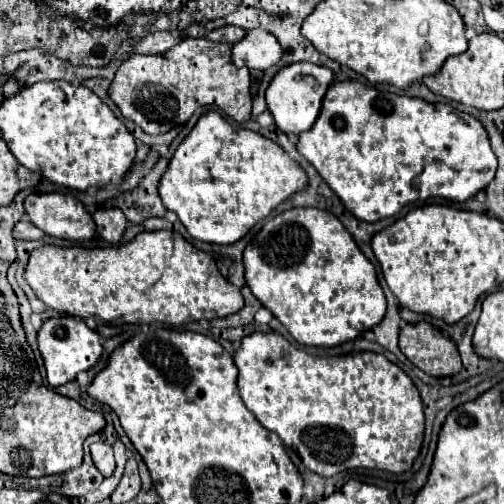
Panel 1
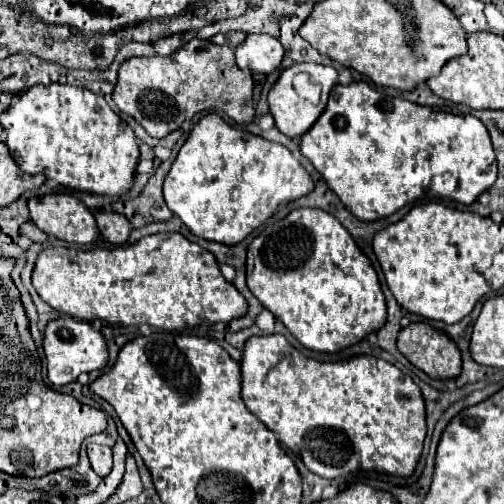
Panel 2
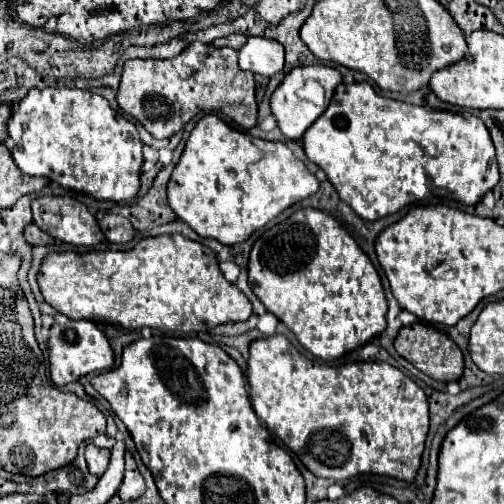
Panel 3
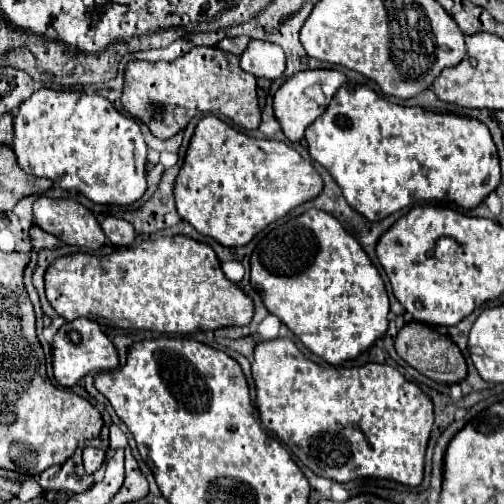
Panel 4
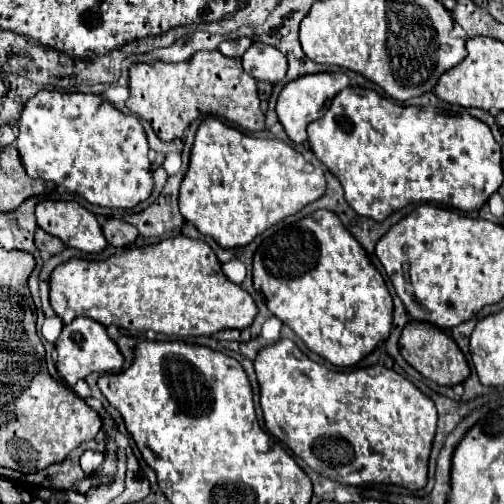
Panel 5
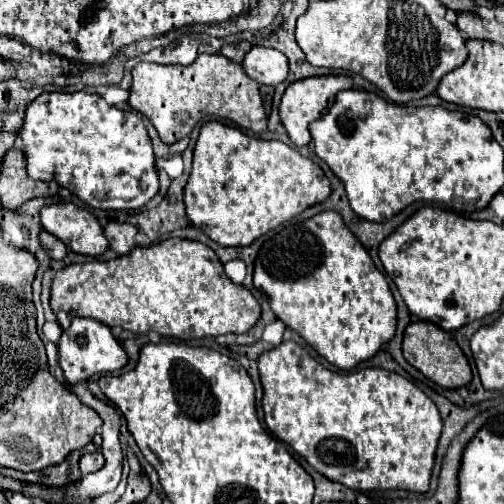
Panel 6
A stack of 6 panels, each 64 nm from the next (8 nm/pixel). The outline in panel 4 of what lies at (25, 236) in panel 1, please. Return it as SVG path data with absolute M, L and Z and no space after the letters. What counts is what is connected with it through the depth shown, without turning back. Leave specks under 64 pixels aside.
M36 224L30 230L30 238L32 238L32 246L36 250L54 250L58 246L58 238L44 232L44 230L40 230Z

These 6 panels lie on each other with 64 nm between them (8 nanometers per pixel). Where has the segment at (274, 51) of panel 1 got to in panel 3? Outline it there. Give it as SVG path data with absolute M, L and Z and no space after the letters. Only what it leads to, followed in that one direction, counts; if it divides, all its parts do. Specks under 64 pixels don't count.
M250 36L246 46L238 52L240 68L260 74L260 76L274 76L284 68L284 48L276 44L276 40Z

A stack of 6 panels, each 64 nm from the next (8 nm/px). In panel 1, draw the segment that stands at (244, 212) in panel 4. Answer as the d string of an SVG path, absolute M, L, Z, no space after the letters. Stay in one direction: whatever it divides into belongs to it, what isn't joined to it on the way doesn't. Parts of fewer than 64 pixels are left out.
M216 110L200 116L192 132L182 140L174 158L170 160L168 172L160 180L160 198L164 206L178 214L188 234L196 240L212 244L238 242L254 224L266 218L280 202L308 186L306 172L272 140L258 132L234 128Z

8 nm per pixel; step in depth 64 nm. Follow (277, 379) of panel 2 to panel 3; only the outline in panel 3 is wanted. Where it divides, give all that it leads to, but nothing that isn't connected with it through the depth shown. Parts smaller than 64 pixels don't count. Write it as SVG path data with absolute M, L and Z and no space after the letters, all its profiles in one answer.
M270 336L270 338L260 338L250 344L250 358L248 358L248 382L252 388L252 408L256 416L268 426L268 430L280 438L284 446L288 446L300 460L302 464L314 474L330 480L346 480L356 474L380 474L380 476L392 476L404 482L412 482L416 478L416 472L420 470L420 458L424 452L424 442L428 436L430 428L430 416L428 416L428 398L420 386L416 386L408 376L404 376L400 370L386 362L352 362L352 364L342 364L342 366L328 366L328 364L318 364L308 360L304 354L300 354L294 344L286 336Z

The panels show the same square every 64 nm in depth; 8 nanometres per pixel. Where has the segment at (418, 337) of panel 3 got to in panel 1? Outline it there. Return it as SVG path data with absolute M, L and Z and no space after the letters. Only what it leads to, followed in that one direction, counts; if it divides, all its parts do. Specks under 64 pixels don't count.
M428 322L406 324L400 330L398 346L414 366L430 376L454 376L462 368L456 344L434 330Z

